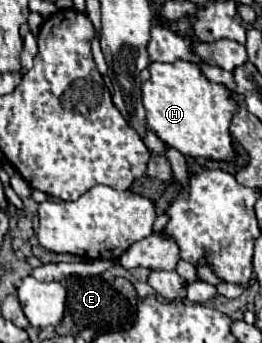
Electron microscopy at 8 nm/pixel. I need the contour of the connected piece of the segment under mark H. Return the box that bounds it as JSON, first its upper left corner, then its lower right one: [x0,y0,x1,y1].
[143,60,239,162]

